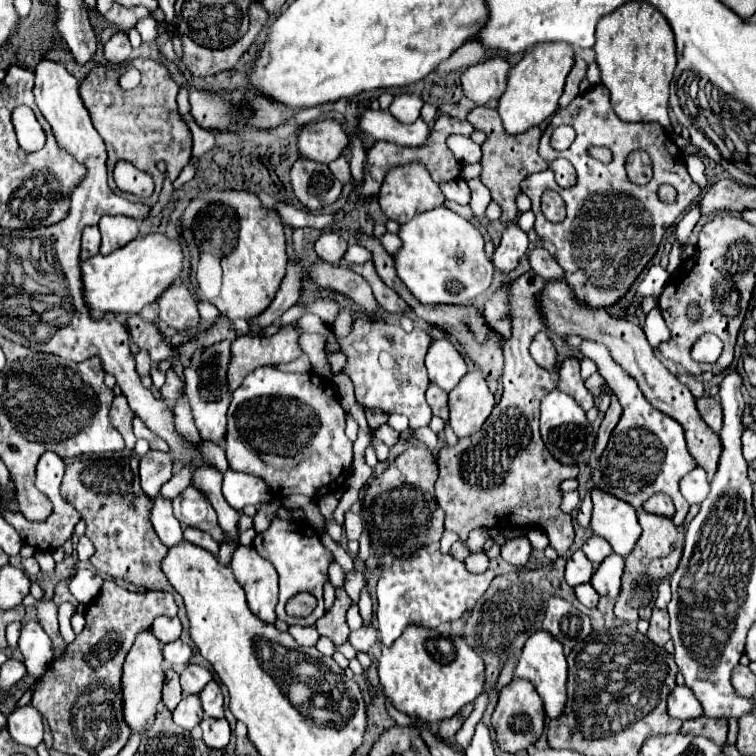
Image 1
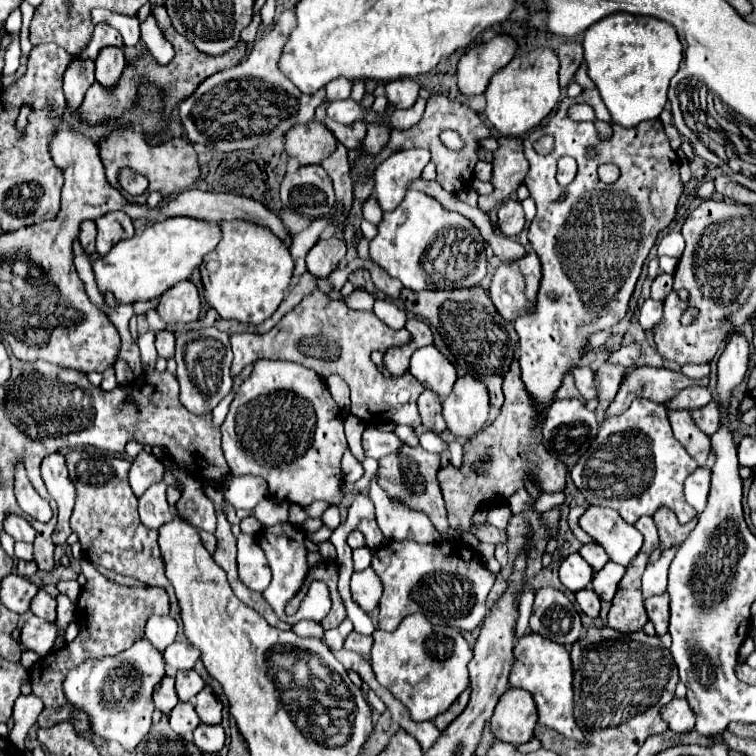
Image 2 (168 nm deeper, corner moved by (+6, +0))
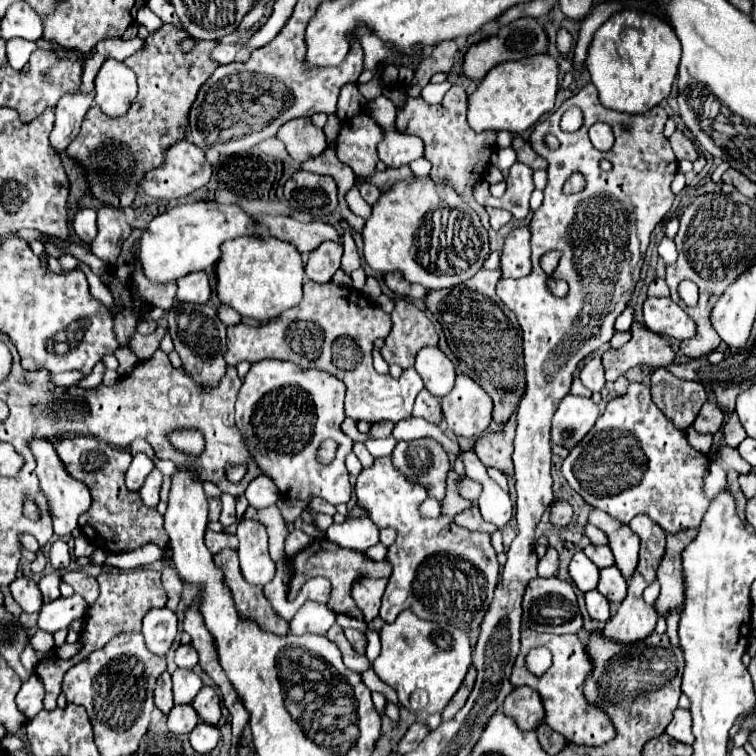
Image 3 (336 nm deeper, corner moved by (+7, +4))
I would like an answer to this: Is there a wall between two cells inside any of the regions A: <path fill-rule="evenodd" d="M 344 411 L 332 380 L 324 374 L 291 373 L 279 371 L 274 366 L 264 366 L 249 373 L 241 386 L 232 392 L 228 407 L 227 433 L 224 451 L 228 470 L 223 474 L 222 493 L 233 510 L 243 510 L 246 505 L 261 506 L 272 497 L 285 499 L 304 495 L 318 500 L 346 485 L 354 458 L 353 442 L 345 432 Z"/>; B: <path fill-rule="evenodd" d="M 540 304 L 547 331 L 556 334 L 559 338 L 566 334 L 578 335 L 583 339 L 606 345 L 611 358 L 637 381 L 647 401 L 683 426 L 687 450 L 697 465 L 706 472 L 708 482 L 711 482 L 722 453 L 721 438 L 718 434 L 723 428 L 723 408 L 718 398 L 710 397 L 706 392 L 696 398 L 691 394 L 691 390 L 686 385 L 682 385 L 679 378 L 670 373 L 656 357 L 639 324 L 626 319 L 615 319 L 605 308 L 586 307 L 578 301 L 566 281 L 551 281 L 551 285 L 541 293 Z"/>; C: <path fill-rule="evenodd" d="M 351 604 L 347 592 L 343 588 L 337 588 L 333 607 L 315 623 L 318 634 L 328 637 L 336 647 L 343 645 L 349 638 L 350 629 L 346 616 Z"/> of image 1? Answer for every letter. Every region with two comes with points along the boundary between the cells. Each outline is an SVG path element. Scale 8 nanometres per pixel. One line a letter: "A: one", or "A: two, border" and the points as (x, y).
A: two, border (228, 469), (231, 468), (248, 474), (255, 474), (264, 482), (273, 496)
B: two, border (696, 398), (695, 406), (700, 417), (717, 434)
C: one

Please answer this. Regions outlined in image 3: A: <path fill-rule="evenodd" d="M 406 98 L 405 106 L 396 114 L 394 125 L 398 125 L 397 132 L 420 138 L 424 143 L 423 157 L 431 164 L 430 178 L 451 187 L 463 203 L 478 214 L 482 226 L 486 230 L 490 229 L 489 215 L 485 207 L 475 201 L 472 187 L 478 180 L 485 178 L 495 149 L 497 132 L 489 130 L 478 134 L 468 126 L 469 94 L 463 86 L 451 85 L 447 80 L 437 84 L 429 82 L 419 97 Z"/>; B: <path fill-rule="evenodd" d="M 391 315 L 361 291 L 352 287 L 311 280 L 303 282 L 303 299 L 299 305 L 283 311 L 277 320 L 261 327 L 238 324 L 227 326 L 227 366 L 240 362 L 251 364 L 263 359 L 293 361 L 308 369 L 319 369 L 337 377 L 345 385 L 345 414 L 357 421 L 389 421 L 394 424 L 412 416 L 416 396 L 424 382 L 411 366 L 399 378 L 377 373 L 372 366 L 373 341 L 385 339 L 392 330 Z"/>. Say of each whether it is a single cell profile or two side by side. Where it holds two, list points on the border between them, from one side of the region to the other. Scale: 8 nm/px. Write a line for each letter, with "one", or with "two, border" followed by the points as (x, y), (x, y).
A: two, border (452, 85), (444, 93), (441, 100), (434, 104), (428, 104), (419, 97)
B: one

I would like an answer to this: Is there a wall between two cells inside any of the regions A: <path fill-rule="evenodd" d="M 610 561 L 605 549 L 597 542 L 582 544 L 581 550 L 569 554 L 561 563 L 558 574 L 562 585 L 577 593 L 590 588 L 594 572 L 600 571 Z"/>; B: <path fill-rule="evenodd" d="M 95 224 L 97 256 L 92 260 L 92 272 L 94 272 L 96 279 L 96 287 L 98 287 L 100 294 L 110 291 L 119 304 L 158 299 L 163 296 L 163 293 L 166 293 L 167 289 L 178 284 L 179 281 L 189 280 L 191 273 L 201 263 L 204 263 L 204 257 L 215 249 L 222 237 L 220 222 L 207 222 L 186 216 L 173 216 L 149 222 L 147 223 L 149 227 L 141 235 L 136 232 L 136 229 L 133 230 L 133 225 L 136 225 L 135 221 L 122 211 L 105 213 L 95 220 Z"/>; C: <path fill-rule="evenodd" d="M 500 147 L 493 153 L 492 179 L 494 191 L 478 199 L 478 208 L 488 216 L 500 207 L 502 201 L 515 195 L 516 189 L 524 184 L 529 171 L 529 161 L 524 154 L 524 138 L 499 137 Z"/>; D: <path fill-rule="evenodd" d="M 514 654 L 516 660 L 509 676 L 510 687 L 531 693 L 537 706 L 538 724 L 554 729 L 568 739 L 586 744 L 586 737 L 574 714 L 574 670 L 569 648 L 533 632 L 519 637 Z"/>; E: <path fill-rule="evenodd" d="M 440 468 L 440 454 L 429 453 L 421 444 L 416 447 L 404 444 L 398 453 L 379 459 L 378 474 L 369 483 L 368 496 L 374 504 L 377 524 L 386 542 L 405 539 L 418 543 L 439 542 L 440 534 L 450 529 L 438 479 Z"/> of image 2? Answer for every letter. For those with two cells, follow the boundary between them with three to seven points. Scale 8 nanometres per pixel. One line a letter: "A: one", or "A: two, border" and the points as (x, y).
A: two, border (578, 552), (586, 562), (594, 571)
B: two, border (136, 232), (131, 237), (120, 240), (107, 254), (97, 256)
C: one
D: one
E: two, border (378, 474), (377, 482), (379, 486), (391, 499), (416, 510), (422, 510), (440, 533)

